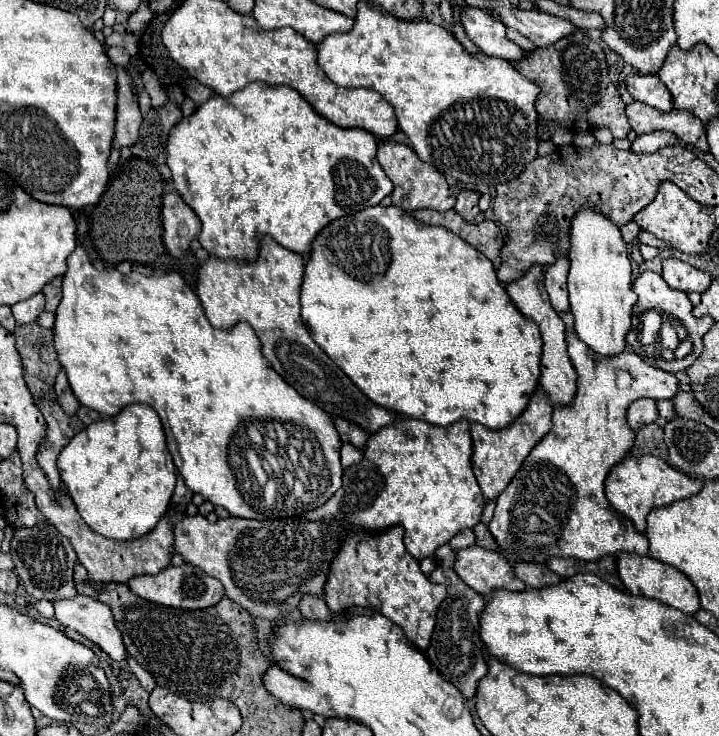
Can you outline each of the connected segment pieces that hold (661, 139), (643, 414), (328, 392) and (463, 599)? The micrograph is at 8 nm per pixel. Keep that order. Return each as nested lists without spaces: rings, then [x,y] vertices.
[[[650,132],[650,134],[642,134],[632,142],[632,152],[640,152],[640,154],[652,154],[664,146],[670,146],[670,132]]]
[[[638,398],[638,400],[632,402],[630,408],[628,408],[628,424],[630,424],[630,428],[634,428],[636,432],[638,432],[644,424],[654,422],[656,418],[658,418],[656,400]]]
[[[264,236],[260,242],[260,256],[256,262],[238,262],[238,260],[220,260],[220,258],[208,258],[198,274],[198,298],[202,300],[206,318],[214,328],[228,330],[238,322],[248,322],[264,348],[266,360],[272,364],[272,368],[292,386],[296,388],[304,398],[320,406],[324,412],[336,418],[344,418],[352,424],[358,424],[368,434],[376,434],[380,428],[392,424],[396,420],[396,414],[374,404],[364,392],[358,392],[356,384],[326,356],[326,352],[312,340],[308,328],[304,326],[300,318],[300,288],[302,288],[302,276],[304,276],[304,258],[296,252],[290,252],[276,244],[270,236]]]
[[[446,570],[446,590],[448,596],[440,604],[438,610],[438,620],[436,628],[430,640],[430,646],[426,648],[426,656],[432,666],[438,668],[438,672],[454,684],[466,700],[472,700],[476,696],[476,688],[482,676],[488,672],[488,662],[486,662],[486,646],[480,640],[480,624],[478,616],[484,610],[484,598],[474,592],[470,586],[466,586],[454,570]]]

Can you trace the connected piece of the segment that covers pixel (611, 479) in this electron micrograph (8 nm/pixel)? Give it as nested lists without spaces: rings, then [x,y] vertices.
[[[628,454],[606,478],[606,498],[614,510],[618,510],[624,518],[628,518],[638,532],[646,530],[646,516],[654,508],[668,506],[678,500],[686,500],[696,496],[702,490],[702,480],[690,478],[672,466],[668,466],[662,458],[656,456],[632,456]]]

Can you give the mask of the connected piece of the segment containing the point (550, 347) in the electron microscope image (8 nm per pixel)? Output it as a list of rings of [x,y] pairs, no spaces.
[[[532,268],[528,272],[528,276],[524,276],[522,280],[516,280],[514,284],[506,284],[506,292],[512,298],[512,302],[518,306],[518,310],[522,314],[526,314],[526,318],[534,320],[538,324],[540,332],[542,332],[544,348],[542,348],[542,364],[540,364],[540,370],[542,370],[540,386],[546,392],[546,396],[550,398],[552,408],[562,408],[562,406],[574,402],[574,396],[576,396],[576,370],[574,370],[572,360],[570,360],[568,350],[566,350],[564,322],[560,320],[558,312],[554,312],[554,308],[550,306],[550,300],[546,296],[542,280],[544,280],[542,268]]]

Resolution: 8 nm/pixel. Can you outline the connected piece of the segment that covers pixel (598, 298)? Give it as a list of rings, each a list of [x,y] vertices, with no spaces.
[[[584,208],[574,216],[572,242],[570,242],[570,274],[568,298],[574,314],[576,336],[600,356],[618,356],[626,350],[626,334],[632,328],[632,308],[636,294],[632,290],[630,260],[626,242],[616,224],[598,216],[592,208]]]

